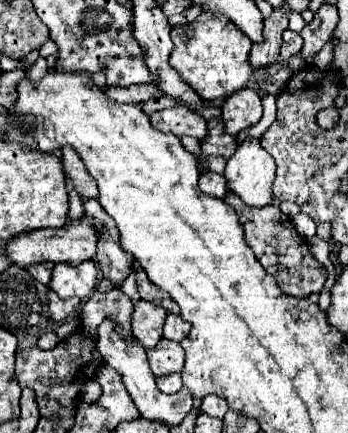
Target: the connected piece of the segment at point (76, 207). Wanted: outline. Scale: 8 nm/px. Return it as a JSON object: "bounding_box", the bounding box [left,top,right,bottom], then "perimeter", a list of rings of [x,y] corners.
{"bounding_box":[66,178,84,220],"perimeter":[[[66,178],[66,190],[68,190],[68,198],[70,198],[70,210],[68,210],[68,220],[80,220],[84,216],[84,206],[80,200],[80,194],[74,190],[74,184],[70,182],[70,178]]]}

